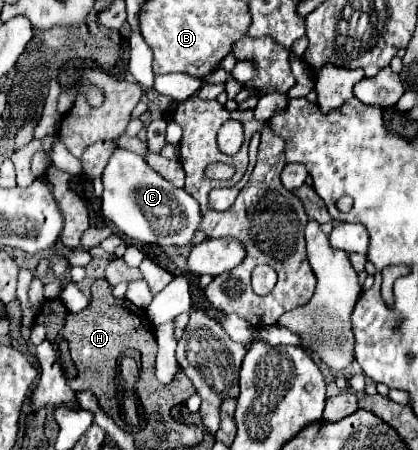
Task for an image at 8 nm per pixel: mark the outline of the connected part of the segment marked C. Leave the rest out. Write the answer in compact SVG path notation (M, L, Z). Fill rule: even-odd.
M117 148L103 172L103 184L103 216L125 236L157 246L193 246L193 238L203 218L199 202L187 194L185 188L173 186L151 170L143 156Z

